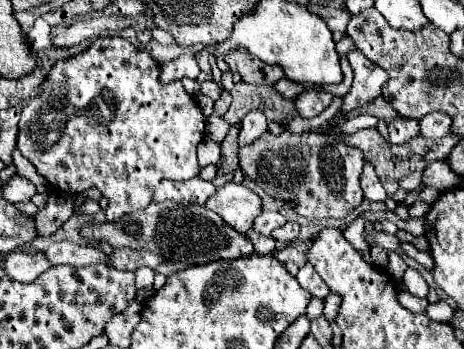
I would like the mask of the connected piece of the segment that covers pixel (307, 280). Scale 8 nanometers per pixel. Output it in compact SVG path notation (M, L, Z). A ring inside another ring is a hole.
M305 264L303 268L299 268L299 272L297 272L297 282L313 296L313 298L319 298L319 300L323 300L327 294L329 294L329 290L327 290L327 284L319 278L319 274L315 274L313 272L313 268L311 268L311 264Z

